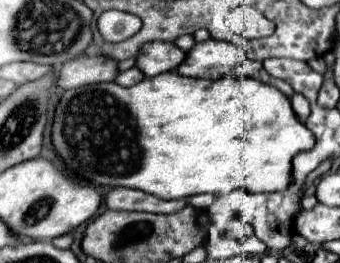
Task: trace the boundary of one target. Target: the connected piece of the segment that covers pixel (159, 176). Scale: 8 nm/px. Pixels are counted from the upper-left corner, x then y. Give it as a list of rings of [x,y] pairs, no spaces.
[[[175,71],[171,73],[161,73],[151,79],[143,79],[141,83],[133,87],[121,87],[117,83],[95,83],[79,89],[69,89],[63,93],[57,111],[55,111],[55,123],[53,123],[53,145],[57,153],[63,157],[67,167],[87,179],[93,185],[111,185],[111,187],[133,187],[141,189],[145,193],[157,195],[161,199],[185,199],[201,193],[213,193],[213,195],[227,195],[235,189],[247,189],[249,193],[273,193],[273,191],[285,191],[289,183],[293,183],[293,167],[291,167],[291,157],[295,157],[301,151],[309,151],[315,143],[313,133],[301,123],[289,103],[289,99],[279,91],[273,89],[267,83],[261,83],[257,79],[237,79],[233,75],[225,75],[215,81],[205,81],[205,79],[189,79],[183,75],[177,75]]]

